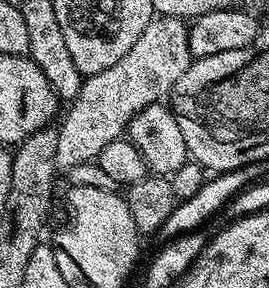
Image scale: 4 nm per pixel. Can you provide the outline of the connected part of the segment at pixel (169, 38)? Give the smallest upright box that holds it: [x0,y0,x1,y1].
[54,17,193,173]

